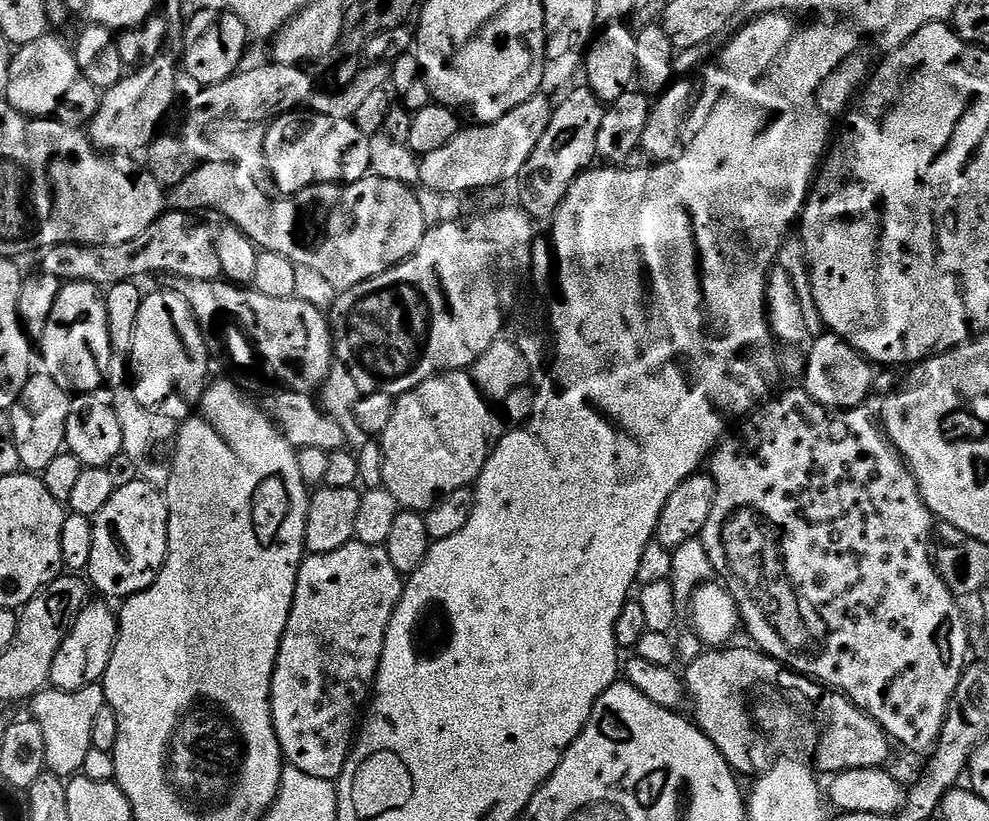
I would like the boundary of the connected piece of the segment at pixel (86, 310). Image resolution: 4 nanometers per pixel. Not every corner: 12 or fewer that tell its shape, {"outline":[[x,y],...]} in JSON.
{"outline":[[71,282],[38,338],[69,393],[105,387],[112,343],[99,287]]}

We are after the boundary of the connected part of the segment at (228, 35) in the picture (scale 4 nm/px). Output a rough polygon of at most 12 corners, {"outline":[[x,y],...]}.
{"outline":[[223,7],[187,17],[182,72],[207,86],[241,71],[246,25]]}

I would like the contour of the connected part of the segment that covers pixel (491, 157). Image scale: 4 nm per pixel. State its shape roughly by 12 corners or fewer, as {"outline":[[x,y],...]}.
{"outline":[[544,94],[419,157],[429,192],[515,181],[546,134]]}

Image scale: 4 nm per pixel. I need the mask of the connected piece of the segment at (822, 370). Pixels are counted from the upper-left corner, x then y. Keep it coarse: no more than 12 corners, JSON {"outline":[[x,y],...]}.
{"outline":[[841,336],[806,352],[802,387],[823,408],[858,408],[874,368]]}

